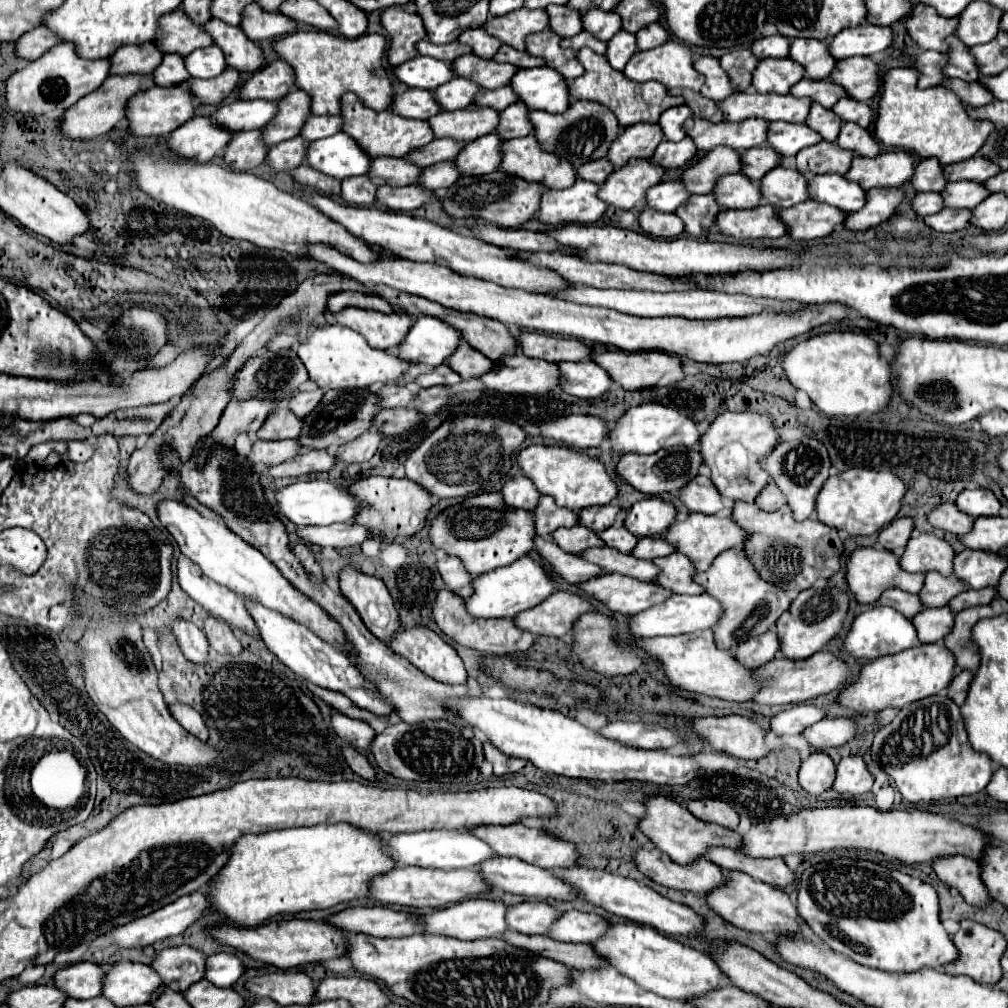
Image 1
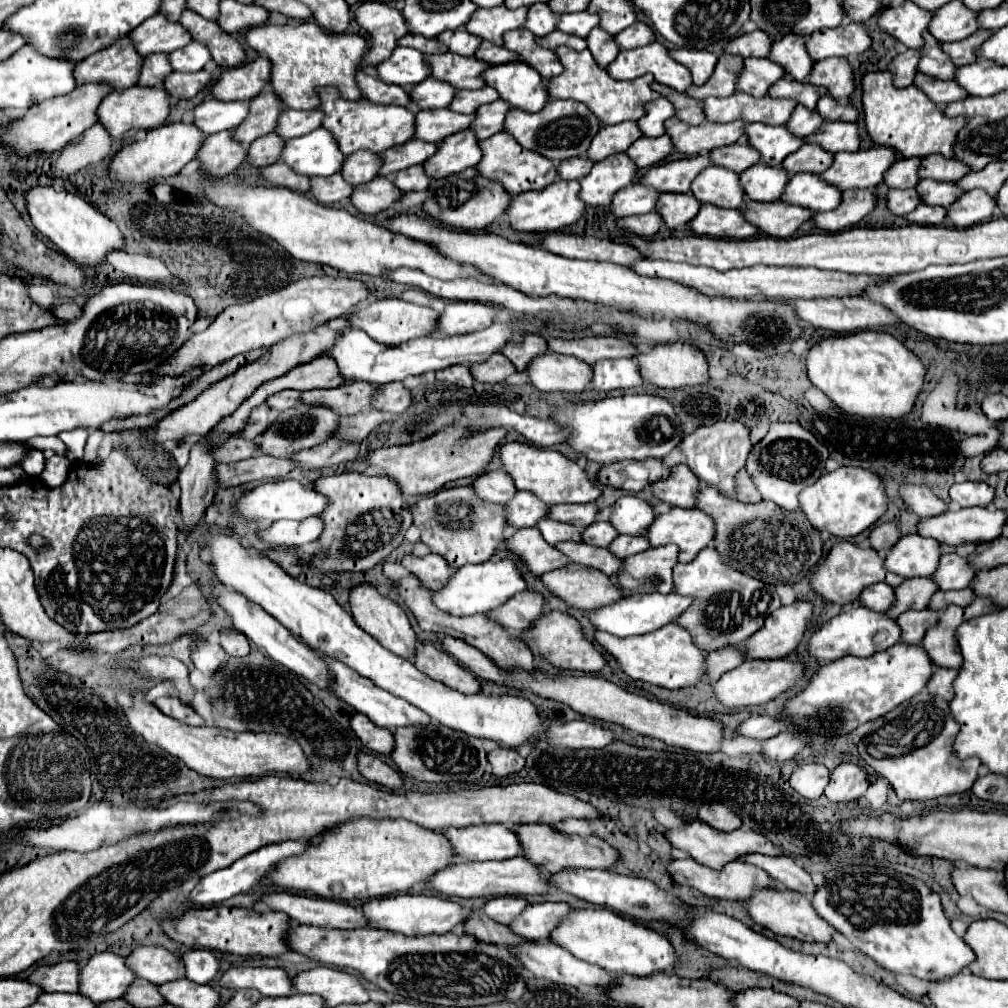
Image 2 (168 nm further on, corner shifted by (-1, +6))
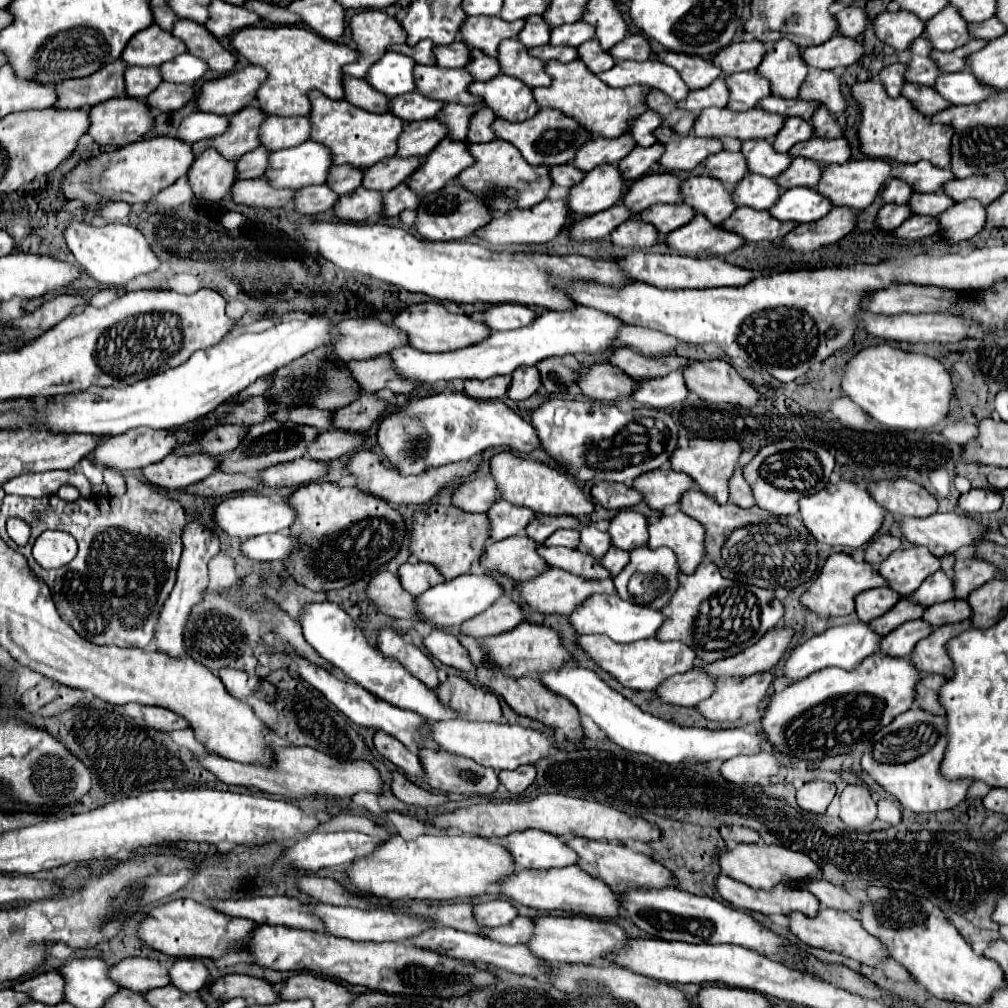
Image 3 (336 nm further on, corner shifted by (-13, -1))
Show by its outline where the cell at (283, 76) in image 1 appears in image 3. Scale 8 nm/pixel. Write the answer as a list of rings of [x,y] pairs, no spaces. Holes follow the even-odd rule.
[[[258,65],[232,71],[230,75],[204,83],[198,95],[198,107],[200,111],[232,117],[256,101],[256,93],[264,81],[266,71],[262,71]]]

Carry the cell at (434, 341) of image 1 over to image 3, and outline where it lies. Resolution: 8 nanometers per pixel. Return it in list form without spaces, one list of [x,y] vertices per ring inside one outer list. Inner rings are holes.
[[[496,303],[486,307],[484,311],[484,325],[490,331],[506,331],[506,329],[518,329],[526,323],[536,319],[536,311],[518,303]]]

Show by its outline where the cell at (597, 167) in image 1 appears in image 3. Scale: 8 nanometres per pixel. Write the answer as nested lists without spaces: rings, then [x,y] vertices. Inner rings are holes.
[[[566,165],[566,167],[552,167],[550,177],[554,179],[556,185],[572,189],[574,185],[578,185],[584,179],[584,173],[580,169],[576,169],[574,165]]]

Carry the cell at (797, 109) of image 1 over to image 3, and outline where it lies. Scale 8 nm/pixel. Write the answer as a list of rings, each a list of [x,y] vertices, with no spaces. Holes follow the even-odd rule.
[[[708,107],[702,111],[694,125],[698,137],[736,137],[746,139],[774,139],[784,127],[786,117],[768,113],[760,107],[748,111],[732,111],[728,107]]]

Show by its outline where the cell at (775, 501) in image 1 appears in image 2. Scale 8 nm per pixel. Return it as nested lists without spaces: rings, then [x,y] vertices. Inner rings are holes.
[[[746,470],[738,472],[738,476],[736,476],[736,498],[740,502],[758,502],[762,498]]]

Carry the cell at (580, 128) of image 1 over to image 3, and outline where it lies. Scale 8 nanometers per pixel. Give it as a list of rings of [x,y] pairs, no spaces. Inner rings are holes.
[[[540,109],[536,119],[528,119],[522,123],[512,123],[506,119],[496,119],[494,121],[494,131],[498,139],[504,139],[512,143],[516,149],[520,149],[522,157],[530,165],[546,165],[546,167],[556,167],[556,165],[566,165],[572,163],[576,153],[586,141],[596,139],[588,129],[584,129],[576,119],[564,115],[562,111],[556,109]]]

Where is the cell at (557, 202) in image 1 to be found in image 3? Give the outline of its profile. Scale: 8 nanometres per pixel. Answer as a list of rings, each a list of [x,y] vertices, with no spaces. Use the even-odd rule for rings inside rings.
[[[568,197],[550,201],[544,199],[542,203],[530,207],[530,209],[512,209],[504,215],[494,217],[478,235],[494,245],[506,245],[506,243],[546,243],[558,237],[564,229],[570,227],[570,215],[568,215]]]

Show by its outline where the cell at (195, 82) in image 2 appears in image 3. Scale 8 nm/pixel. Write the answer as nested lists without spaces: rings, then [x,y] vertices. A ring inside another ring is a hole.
[[[160,83],[156,91],[152,91],[152,95],[146,97],[146,101],[150,103],[150,107],[158,109],[158,111],[178,111],[182,109],[186,103],[190,103],[194,99],[194,89],[192,85],[184,85],[184,83]]]

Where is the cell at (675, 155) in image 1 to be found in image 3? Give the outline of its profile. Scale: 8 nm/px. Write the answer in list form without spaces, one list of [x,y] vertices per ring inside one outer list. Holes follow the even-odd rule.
[[[654,143],[650,147],[634,147],[618,163],[618,169],[622,171],[622,177],[626,177],[628,181],[636,181],[636,179],[644,177],[650,171],[650,167],[660,161],[662,155],[664,155],[664,145],[662,143]]]

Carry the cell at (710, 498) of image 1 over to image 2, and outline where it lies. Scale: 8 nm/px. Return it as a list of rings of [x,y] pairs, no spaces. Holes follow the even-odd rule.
[[[686,464],[674,466],[674,472],[666,480],[656,480],[654,484],[650,484],[654,498],[680,508],[696,506],[698,488],[700,488],[700,480]]]

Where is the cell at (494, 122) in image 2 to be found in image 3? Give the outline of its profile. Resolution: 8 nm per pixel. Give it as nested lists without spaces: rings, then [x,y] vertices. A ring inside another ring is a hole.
[[[482,107],[478,115],[474,115],[470,123],[470,131],[466,141],[468,143],[490,143],[496,139],[496,133],[492,129],[492,123],[496,121],[496,113],[490,107]]]

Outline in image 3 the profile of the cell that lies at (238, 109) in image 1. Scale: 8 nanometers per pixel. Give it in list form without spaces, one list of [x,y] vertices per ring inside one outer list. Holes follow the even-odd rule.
[[[196,111],[180,123],[178,139],[184,139],[188,143],[198,143],[208,137],[218,137],[228,129],[230,129],[230,117]]]

